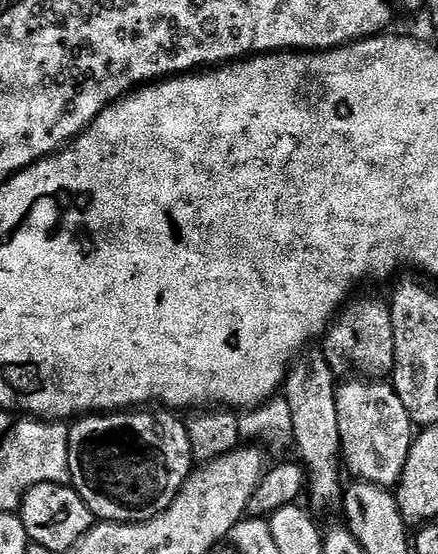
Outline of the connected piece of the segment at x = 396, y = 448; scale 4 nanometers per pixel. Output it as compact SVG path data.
M379 378L344 379L336 387L335 397L337 398L337 427L341 430L341 442L343 443L342 467L346 471L348 468L355 475L356 481L394 489L405 470L405 462L409 462L409 450L413 439L411 415L409 410L405 410L405 402L401 402L401 398L390 383Z

